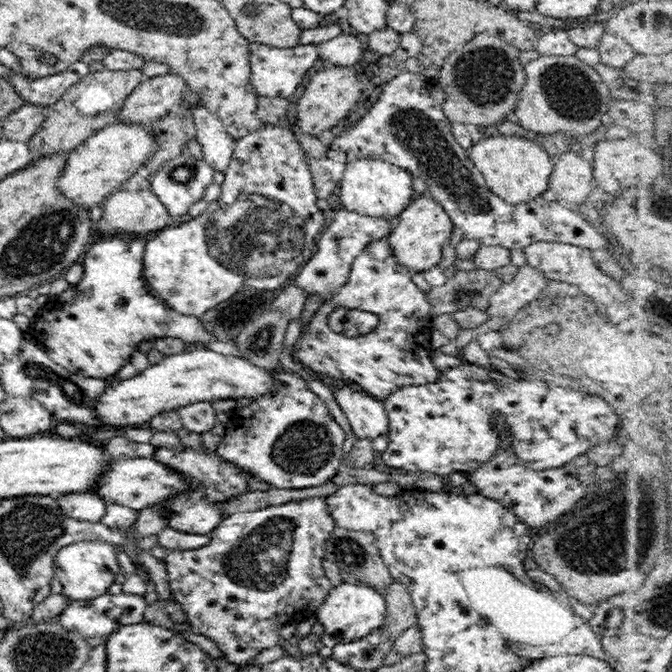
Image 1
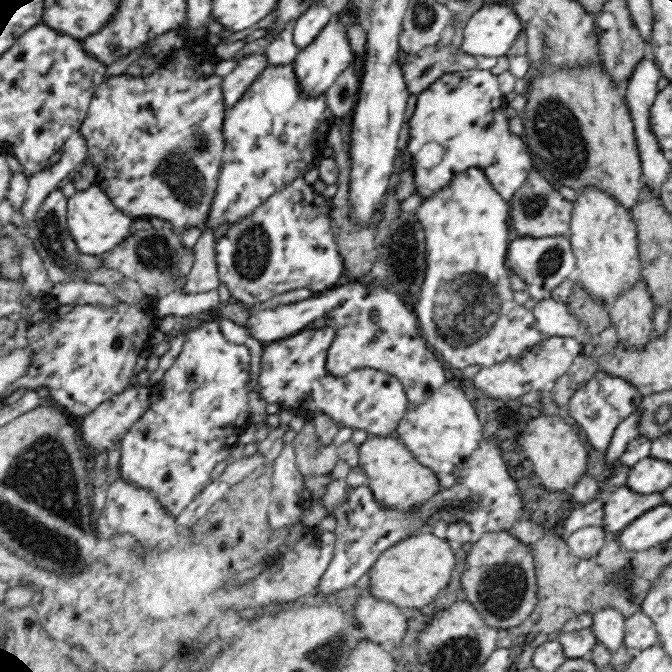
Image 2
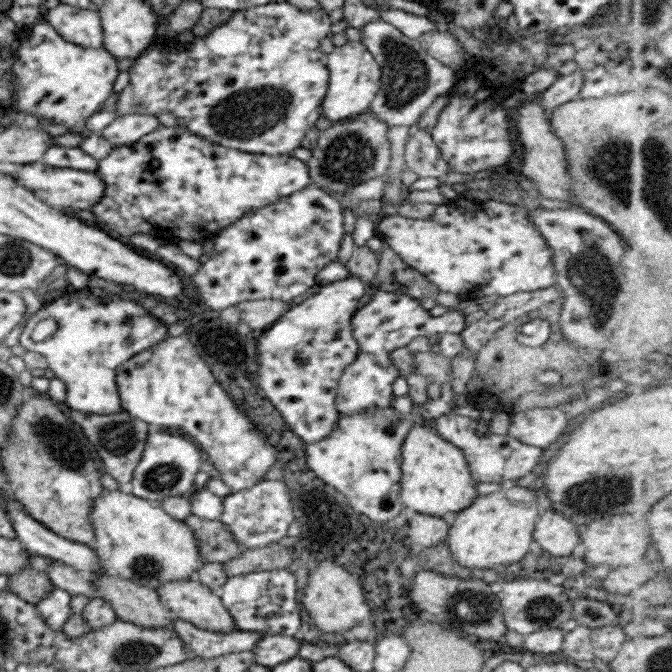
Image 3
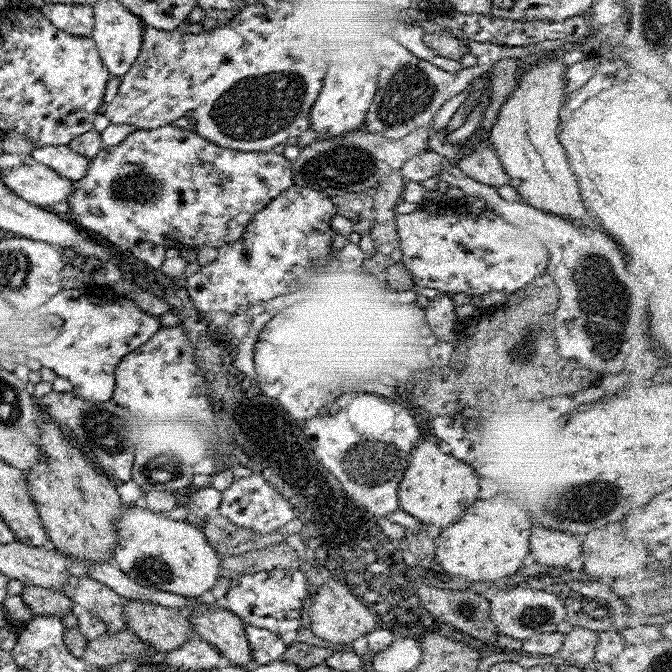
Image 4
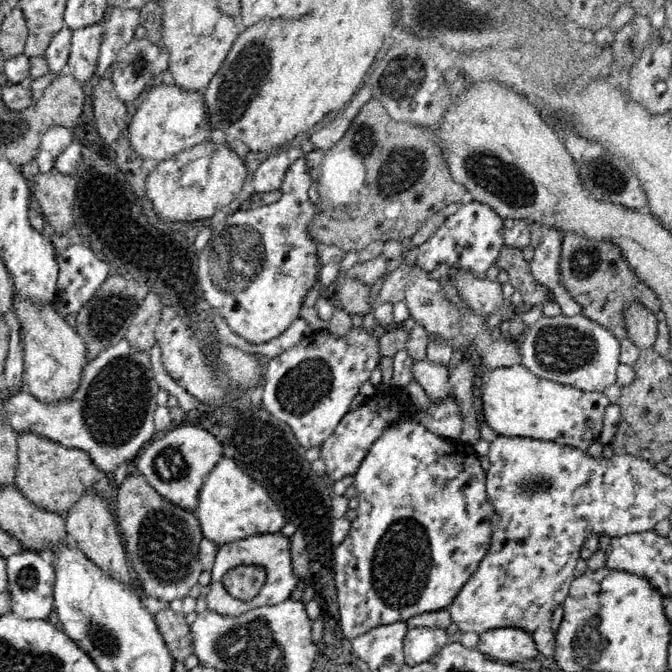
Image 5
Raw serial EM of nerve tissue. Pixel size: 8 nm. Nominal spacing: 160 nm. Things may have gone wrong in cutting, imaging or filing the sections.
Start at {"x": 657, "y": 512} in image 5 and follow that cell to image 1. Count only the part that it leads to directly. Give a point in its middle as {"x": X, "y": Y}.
{"x": 261, "y": 565}

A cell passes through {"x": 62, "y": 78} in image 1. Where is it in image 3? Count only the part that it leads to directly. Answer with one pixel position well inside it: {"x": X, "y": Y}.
{"x": 55, "y": 609}

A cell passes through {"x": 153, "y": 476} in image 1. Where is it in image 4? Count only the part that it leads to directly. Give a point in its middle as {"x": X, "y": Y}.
{"x": 36, "y": 184}

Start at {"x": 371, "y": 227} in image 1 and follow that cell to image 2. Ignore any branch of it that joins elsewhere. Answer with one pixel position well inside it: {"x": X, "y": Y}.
{"x": 374, "y": 328}

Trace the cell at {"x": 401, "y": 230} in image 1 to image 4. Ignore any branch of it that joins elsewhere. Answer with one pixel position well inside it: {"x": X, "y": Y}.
{"x": 433, "y": 488}

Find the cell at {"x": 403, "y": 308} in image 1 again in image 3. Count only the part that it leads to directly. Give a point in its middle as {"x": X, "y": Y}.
{"x": 387, "y": 323}

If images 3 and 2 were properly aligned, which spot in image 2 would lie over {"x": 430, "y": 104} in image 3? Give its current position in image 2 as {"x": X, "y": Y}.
{"x": 87, "y": 303}

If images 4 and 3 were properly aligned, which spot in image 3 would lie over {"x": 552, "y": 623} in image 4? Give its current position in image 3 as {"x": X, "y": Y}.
{"x": 552, "y": 623}

